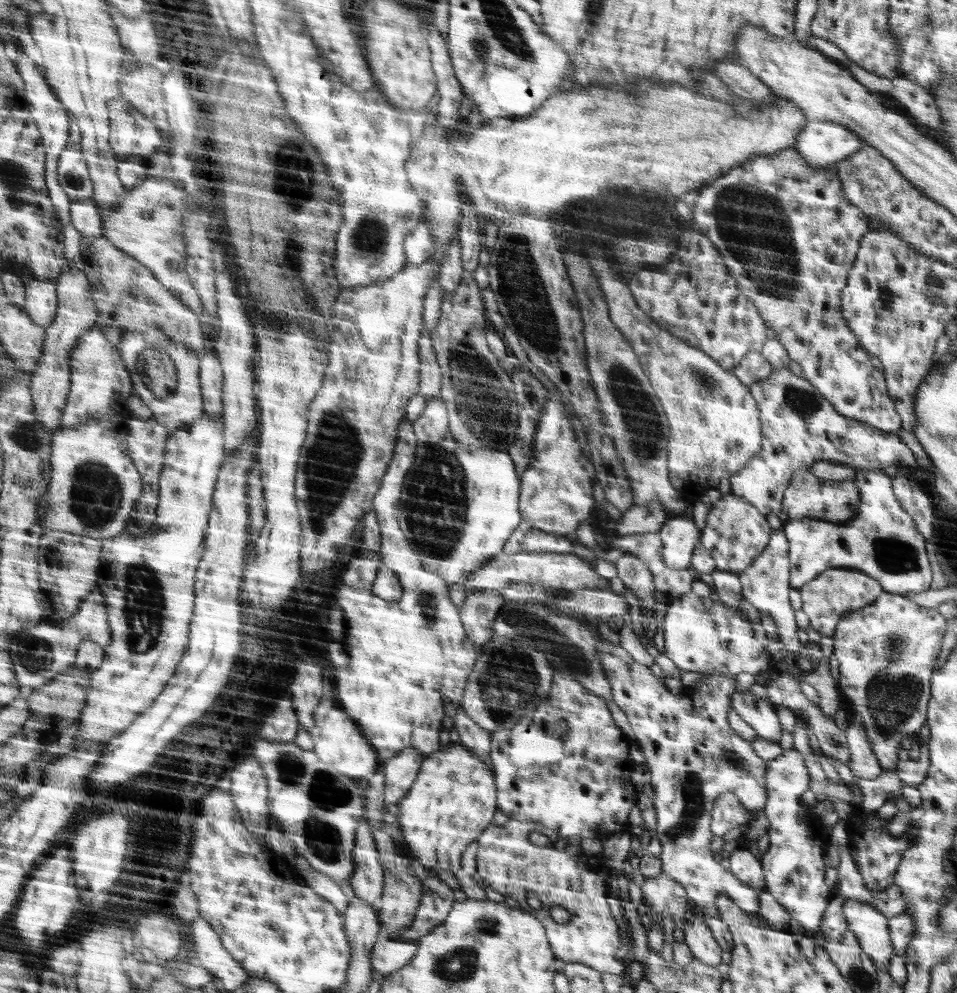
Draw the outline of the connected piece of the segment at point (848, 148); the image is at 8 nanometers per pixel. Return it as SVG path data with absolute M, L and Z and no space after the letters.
M825 120L806 121L804 130L798 136L796 148L807 166L813 170L825 170L830 164L844 161L854 154L863 139L838 122Z

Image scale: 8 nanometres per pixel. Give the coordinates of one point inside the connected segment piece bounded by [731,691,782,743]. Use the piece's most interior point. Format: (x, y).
(758, 714)

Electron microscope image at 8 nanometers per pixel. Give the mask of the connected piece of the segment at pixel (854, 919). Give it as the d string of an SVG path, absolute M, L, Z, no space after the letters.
M853 899L844 900L842 911L847 930L854 930L858 935L863 950L870 955L875 968L887 970L890 959L895 955L889 937L889 918L868 903Z

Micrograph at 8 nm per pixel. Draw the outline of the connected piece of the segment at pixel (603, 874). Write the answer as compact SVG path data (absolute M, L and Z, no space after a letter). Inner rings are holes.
M512 817L509 819L504 826L498 827L495 823L488 825L479 836L476 852L477 878L496 892L517 900L522 910L532 913L543 923L556 958L565 963L580 962L595 968L598 972L609 972L623 977L626 972L625 957L616 956L620 948L618 924L606 900L606 882L610 878L609 866L598 856L572 858L566 852L556 850L556 832L544 827L543 823L520 822ZM530 832L544 834L550 840L550 844L532 844L528 837ZM580 860L584 860L584 866ZM530 894L540 900L541 906L538 910L533 910L528 904ZM554 906L562 906L570 912L568 922L559 924L552 919L550 908Z

